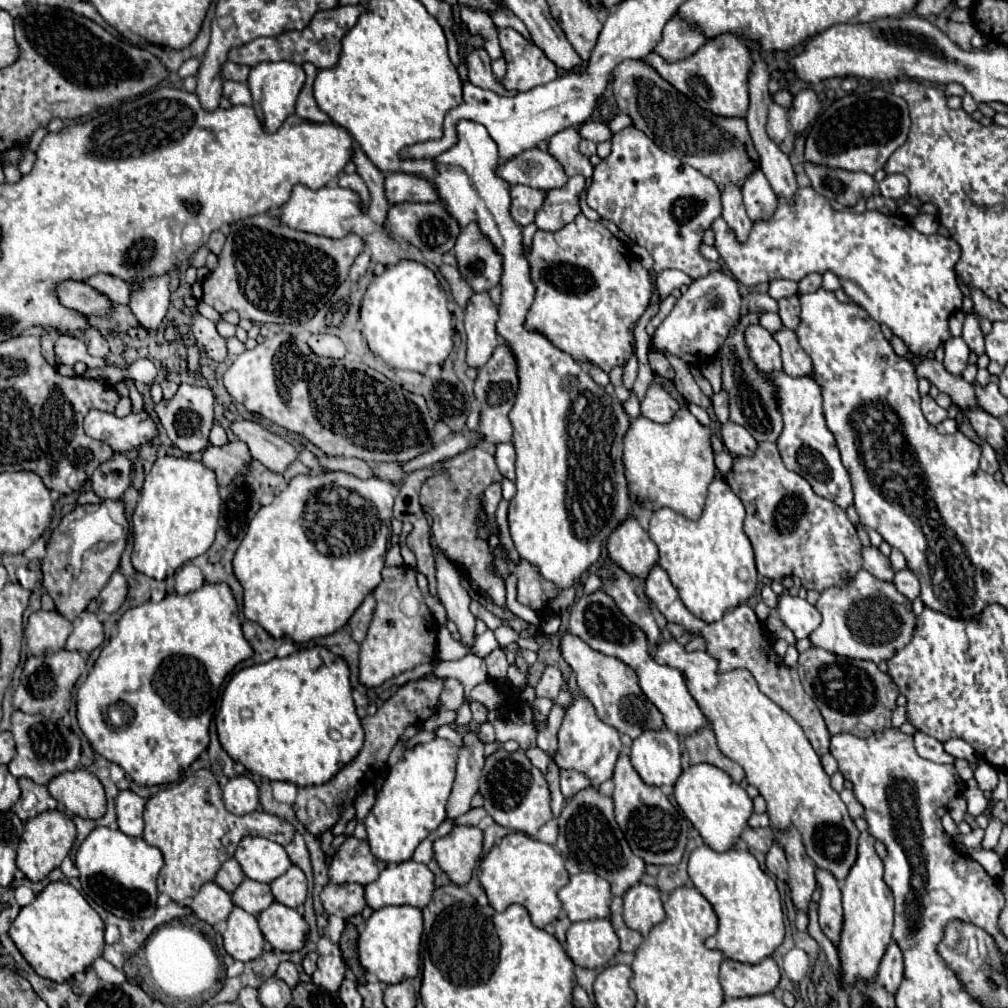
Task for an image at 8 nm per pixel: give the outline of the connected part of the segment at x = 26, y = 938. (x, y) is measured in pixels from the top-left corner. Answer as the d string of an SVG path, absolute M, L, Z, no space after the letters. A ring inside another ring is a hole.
M51 882L29 906L21 908L9 936L39 976L61 984L73 974L85 972L103 954L103 930L105 924L99 914L69 882Z

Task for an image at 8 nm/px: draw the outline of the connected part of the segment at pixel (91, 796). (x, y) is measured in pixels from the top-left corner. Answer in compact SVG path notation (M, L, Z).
M87 770L63 772L47 784L49 794L71 816L101 818L105 814L105 792L101 782Z

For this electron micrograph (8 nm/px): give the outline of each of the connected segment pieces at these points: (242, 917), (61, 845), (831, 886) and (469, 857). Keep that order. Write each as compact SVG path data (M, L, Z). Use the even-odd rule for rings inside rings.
M233 908L227 918L227 930L223 932L223 946L229 956L241 962L255 960L263 952L265 938L257 926L257 918L243 908Z
M59 810L41 812L39 816L27 820L27 824L25 824L25 832L23 832L23 836L19 840L19 848L17 848L17 868L31 882L41 882L51 870L59 868L63 858L69 854L73 840L75 840L75 824L67 814L63 814Z
M817 870L817 884L821 886L821 900L819 900L819 926L825 936L837 944L841 924L843 924L843 908L841 908L841 890L837 880L827 870Z
M455 826L451 834L433 842L433 852L439 868L447 874L455 886L465 886L471 876L475 862L483 848L483 832L471 826Z

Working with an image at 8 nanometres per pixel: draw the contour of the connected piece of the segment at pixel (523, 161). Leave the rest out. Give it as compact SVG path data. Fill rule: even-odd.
M531 148L503 162L497 174L511 186L525 184L539 190L553 190L567 184L563 166L543 148Z

